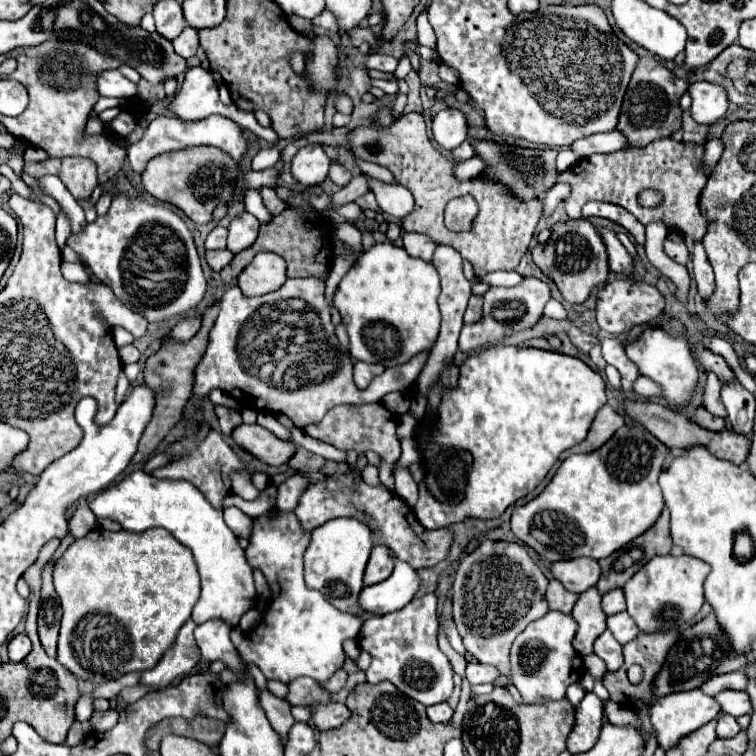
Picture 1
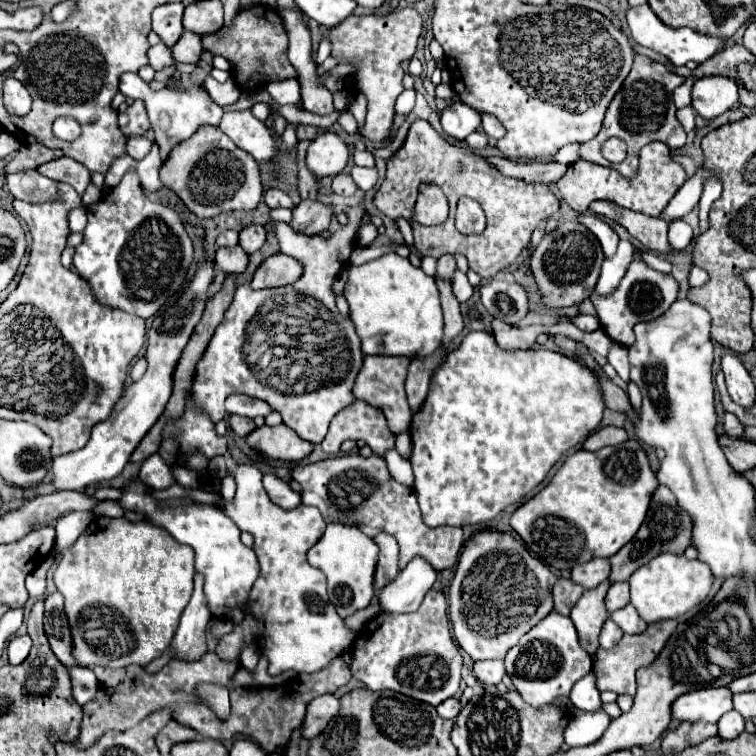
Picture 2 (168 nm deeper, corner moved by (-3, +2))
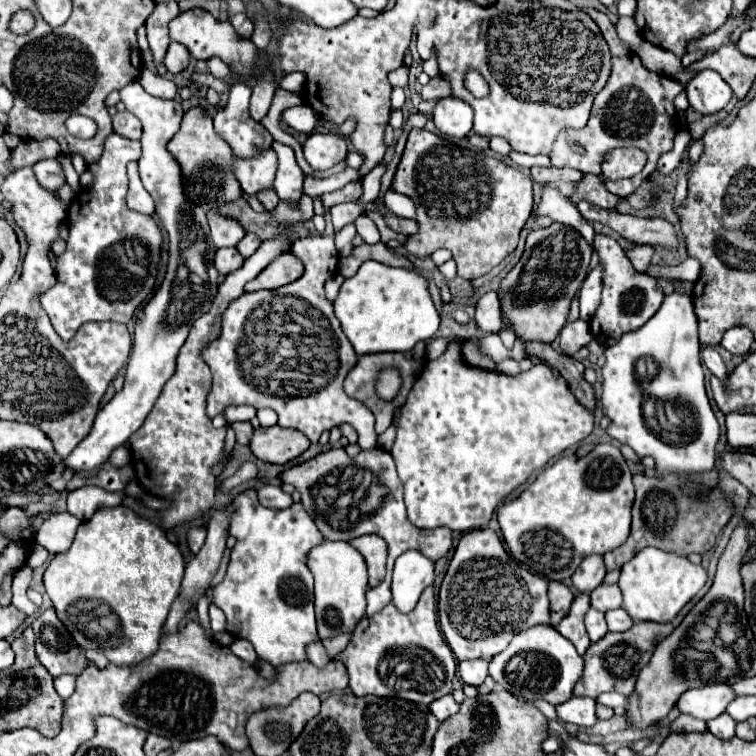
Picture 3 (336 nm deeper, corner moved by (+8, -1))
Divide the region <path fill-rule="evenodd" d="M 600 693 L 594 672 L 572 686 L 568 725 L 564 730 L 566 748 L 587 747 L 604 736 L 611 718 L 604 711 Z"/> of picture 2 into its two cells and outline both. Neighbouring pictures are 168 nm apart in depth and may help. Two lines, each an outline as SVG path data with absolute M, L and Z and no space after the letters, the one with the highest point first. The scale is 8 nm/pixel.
M591 672L572 686L569 695L570 707L581 711L595 711L603 706L600 693L596 685L595 673Z
M603 706L595 711L581 711L581 709L569 707L568 725L564 730L566 748L587 747L599 741L611 718L604 711Z

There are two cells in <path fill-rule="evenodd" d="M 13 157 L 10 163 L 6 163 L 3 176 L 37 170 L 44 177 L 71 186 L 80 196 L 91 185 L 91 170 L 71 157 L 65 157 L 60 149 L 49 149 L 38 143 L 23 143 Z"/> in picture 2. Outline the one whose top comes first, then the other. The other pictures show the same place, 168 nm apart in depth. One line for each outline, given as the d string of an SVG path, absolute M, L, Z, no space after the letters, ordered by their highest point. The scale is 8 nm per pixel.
M31 143L25 144L13 154L13 159L10 163L6 163L3 176L13 173L21 173L21 171L37 170L43 163L53 161L63 157L64 153L60 149L49 149L42 144Z
M63 156L43 163L40 167L37 167L37 171L44 177L53 179L53 181L66 183L74 188L80 196L84 195L87 187L92 182L91 170L88 170L82 163L76 162L71 157Z

